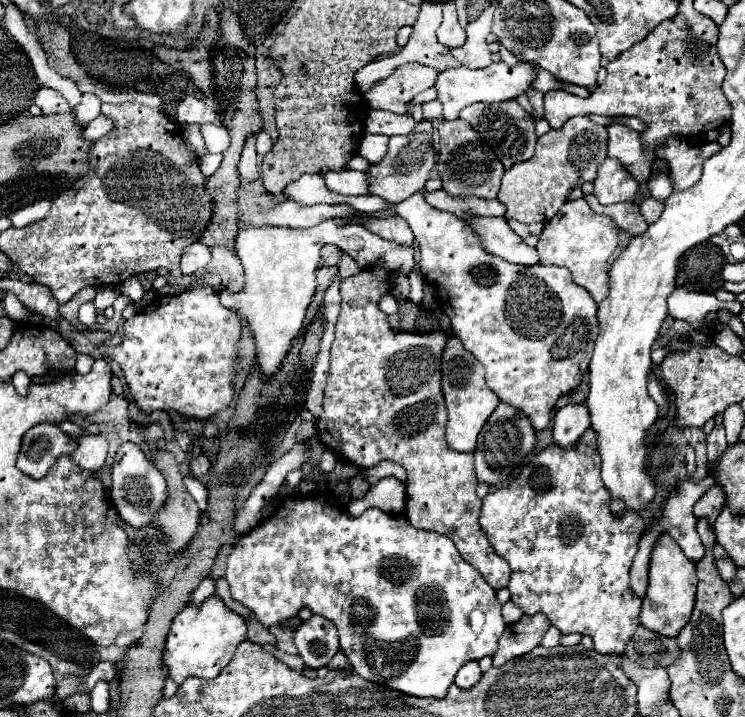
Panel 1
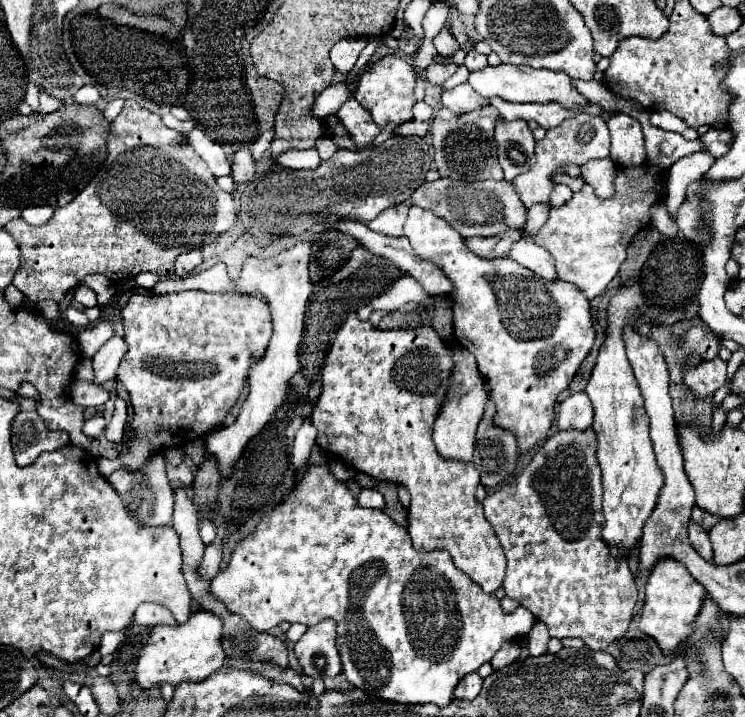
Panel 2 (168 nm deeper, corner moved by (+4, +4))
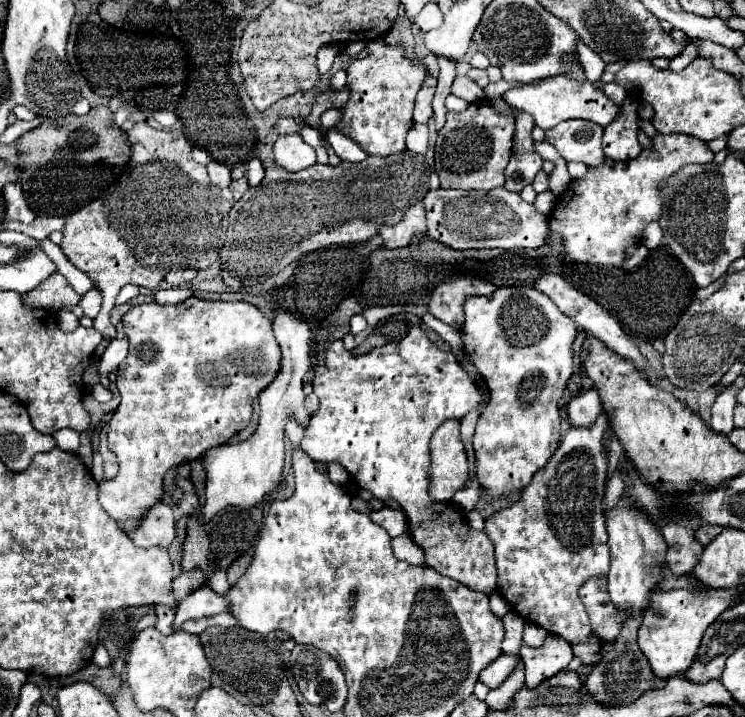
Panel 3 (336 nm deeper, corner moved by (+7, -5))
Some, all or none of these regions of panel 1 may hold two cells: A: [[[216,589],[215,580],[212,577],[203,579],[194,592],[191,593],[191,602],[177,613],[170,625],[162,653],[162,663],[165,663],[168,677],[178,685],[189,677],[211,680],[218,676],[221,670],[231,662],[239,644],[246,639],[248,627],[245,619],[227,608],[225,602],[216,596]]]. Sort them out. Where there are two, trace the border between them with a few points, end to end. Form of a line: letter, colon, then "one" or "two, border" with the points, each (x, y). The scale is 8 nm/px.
A: two, border (215, 595), (210, 595), (198, 606), (191, 603)

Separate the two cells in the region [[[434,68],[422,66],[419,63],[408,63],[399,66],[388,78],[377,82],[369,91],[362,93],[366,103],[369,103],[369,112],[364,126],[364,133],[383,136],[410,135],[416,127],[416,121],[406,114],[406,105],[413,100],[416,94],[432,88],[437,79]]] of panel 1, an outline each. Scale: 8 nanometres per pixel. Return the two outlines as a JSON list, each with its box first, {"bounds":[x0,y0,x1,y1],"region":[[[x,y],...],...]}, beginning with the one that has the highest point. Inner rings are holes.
[{"bounds":[362,63,437,114],"region":[[[419,63],[403,64],[362,95],[372,109],[405,114],[406,105],[419,92],[432,88],[437,74],[434,68]]]},{"bounds":[364,109,416,136],"region":[[[371,109],[364,126],[364,133],[383,136],[410,135],[416,127],[412,116],[394,114],[381,109]]]}]

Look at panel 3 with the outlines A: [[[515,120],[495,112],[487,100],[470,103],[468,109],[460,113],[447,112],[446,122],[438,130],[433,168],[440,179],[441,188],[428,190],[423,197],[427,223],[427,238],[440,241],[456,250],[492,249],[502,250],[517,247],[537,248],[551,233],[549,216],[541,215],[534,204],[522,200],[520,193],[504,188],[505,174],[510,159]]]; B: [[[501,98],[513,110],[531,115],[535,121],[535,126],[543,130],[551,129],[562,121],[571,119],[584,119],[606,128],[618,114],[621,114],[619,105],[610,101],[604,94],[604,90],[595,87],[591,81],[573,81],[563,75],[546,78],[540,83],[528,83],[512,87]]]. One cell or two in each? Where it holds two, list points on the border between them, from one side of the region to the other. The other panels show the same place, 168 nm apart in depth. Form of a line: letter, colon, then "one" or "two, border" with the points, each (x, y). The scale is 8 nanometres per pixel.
A: two, border (502, 186), (496, 186), (488, 190), (441, 188)
B: one

